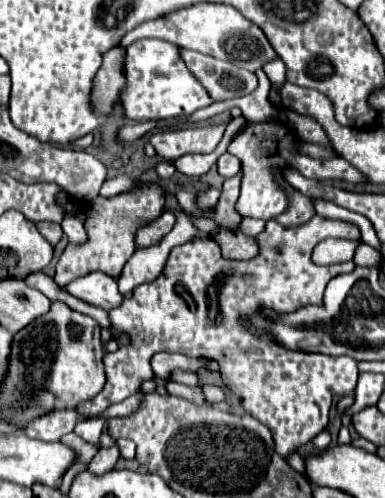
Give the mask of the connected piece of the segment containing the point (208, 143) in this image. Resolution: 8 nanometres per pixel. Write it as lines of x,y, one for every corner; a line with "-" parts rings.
233,117
197,129
181,129
181,131
161,131
151,135
149,143
155,147
157,155
167,161
177,161
189,153
211,153
219,145
229,121

